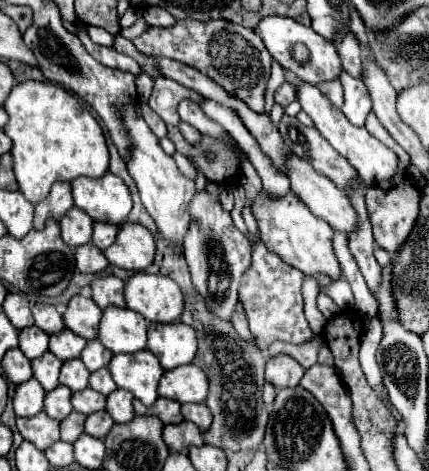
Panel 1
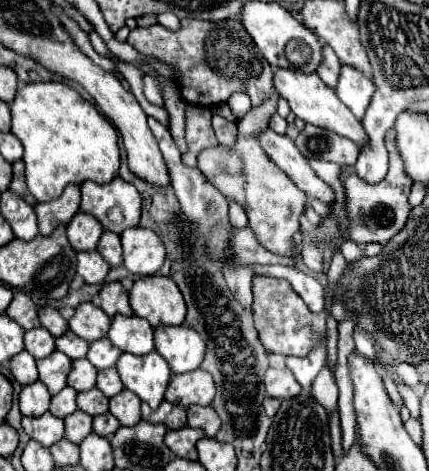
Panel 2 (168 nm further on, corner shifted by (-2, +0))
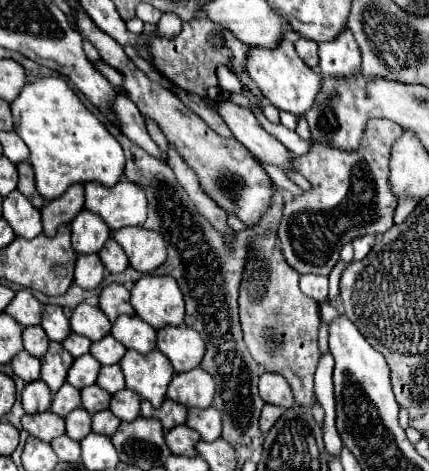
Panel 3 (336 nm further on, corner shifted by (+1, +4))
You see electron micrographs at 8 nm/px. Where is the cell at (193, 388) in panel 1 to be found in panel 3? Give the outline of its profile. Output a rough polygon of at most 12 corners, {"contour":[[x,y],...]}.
{"contour":[[201,366],[175,374],[167,398],[209,408],[215,382]]}

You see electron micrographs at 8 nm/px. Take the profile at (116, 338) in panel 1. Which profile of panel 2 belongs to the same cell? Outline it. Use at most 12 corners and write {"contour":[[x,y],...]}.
{"contour":[[114,316],[108,338],[122,352],[154,350],[152,326],[140,316]]}

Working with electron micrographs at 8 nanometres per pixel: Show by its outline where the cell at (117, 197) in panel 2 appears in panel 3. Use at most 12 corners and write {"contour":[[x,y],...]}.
{"contour":[[129,180],[87,182],[85,208],[113,232],[141,226],[145,192]]}

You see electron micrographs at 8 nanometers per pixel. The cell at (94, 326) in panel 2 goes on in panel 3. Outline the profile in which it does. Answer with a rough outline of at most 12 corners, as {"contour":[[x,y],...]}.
{"contour":[[81,302],[71,314],[73,332],[101,340],[111,332],[99,306]]}

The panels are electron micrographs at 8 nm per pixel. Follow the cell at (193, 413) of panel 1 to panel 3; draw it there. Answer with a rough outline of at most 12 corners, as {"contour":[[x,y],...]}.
{"contour":[[189,408],[187,426],[205,442],[221,436],[217,408]]}

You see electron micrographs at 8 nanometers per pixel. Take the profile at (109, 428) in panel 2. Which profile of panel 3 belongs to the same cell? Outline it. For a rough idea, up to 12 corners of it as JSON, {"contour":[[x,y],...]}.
{"contour":[[111,410],[93,414],[93,432],[113,436],[121,420]]}

